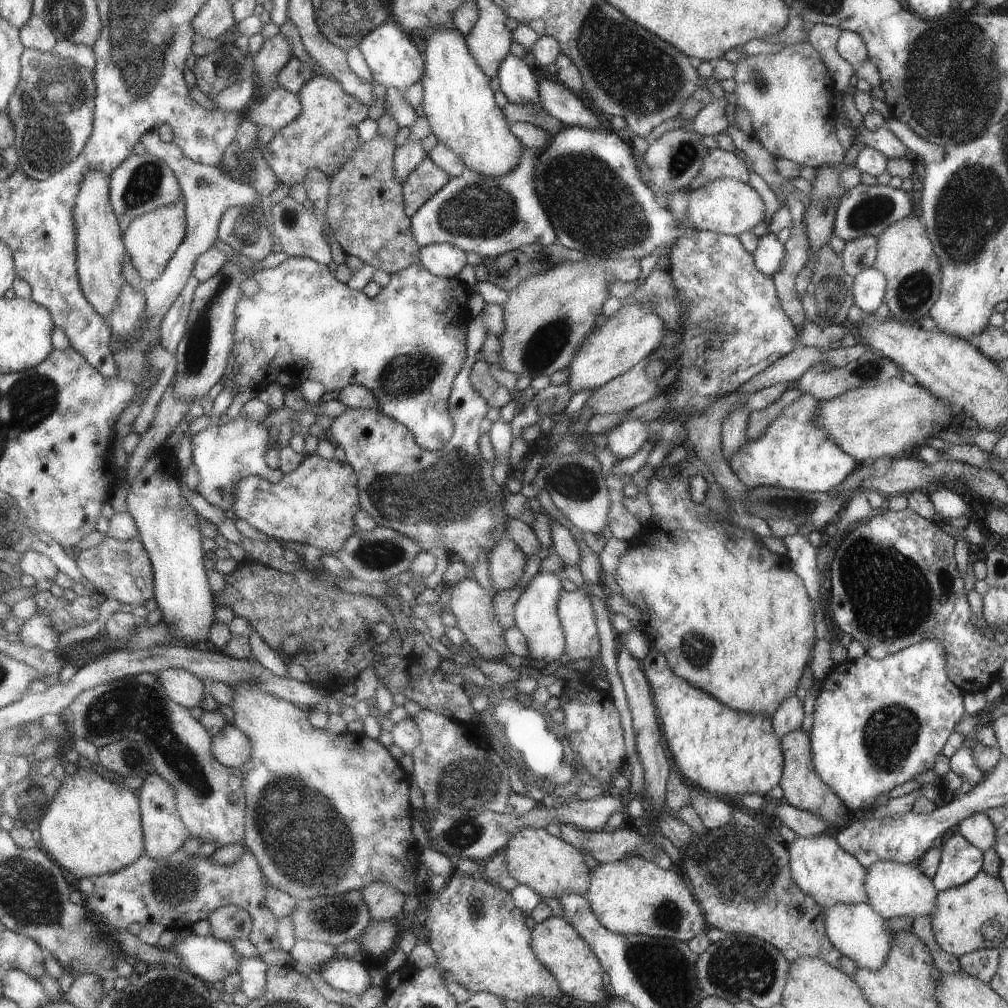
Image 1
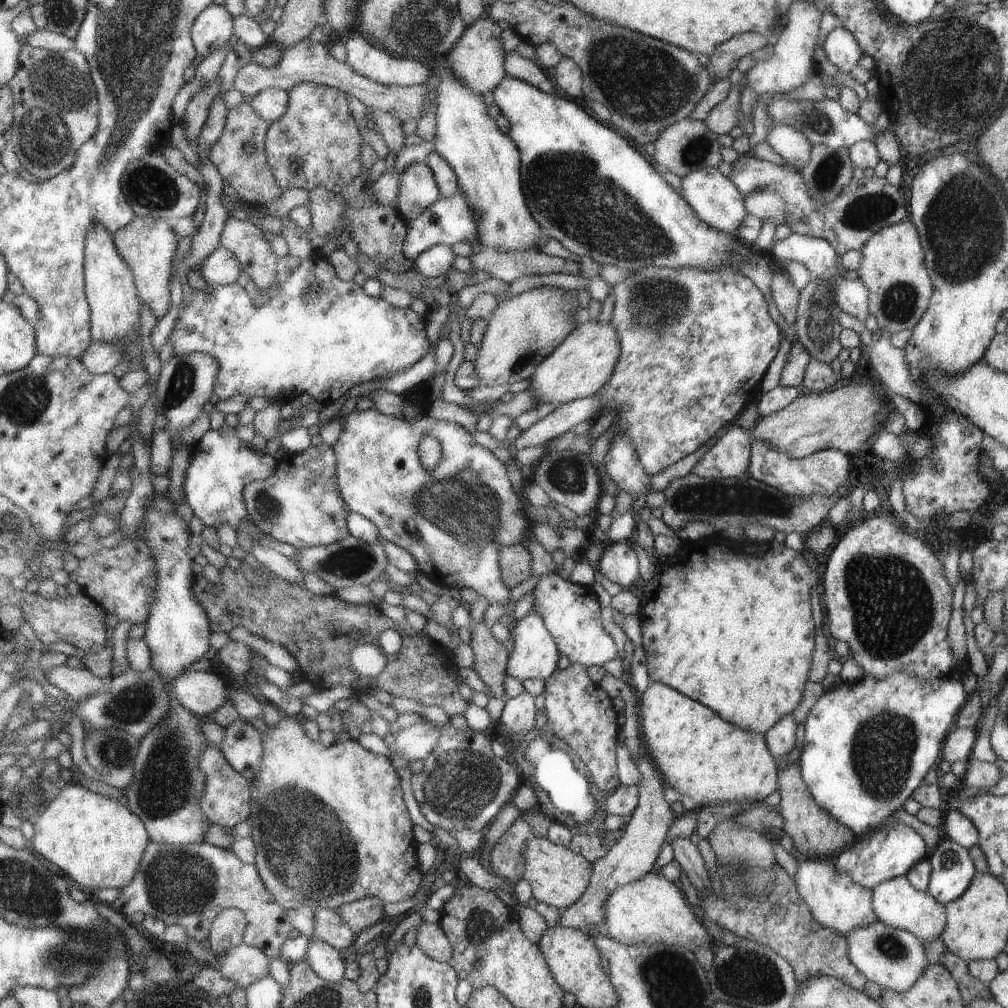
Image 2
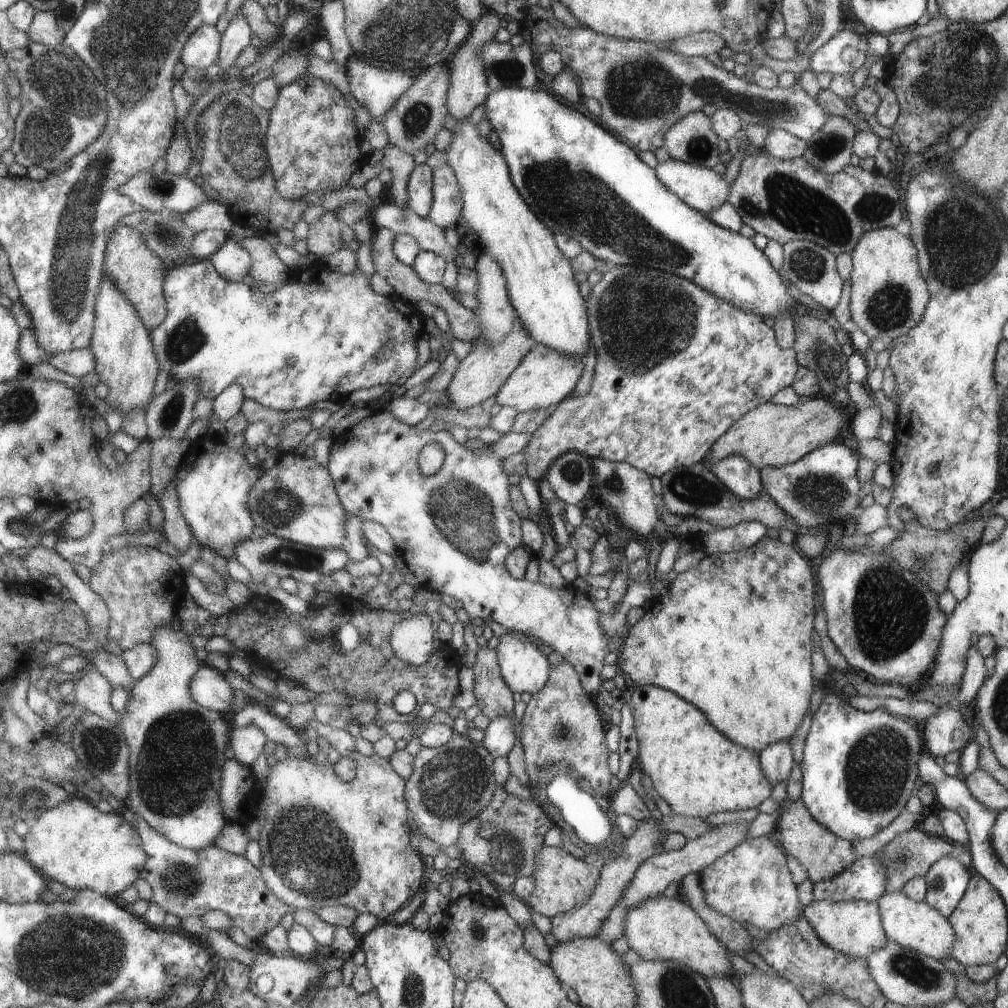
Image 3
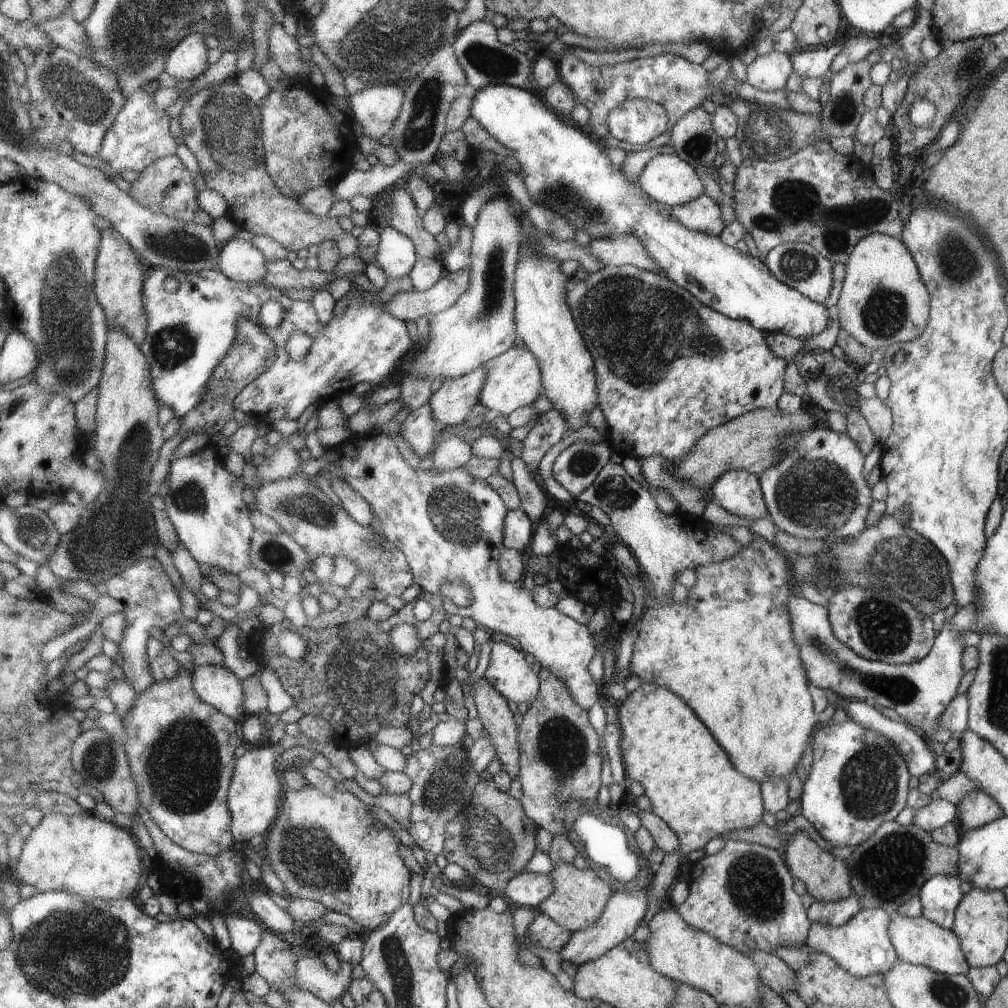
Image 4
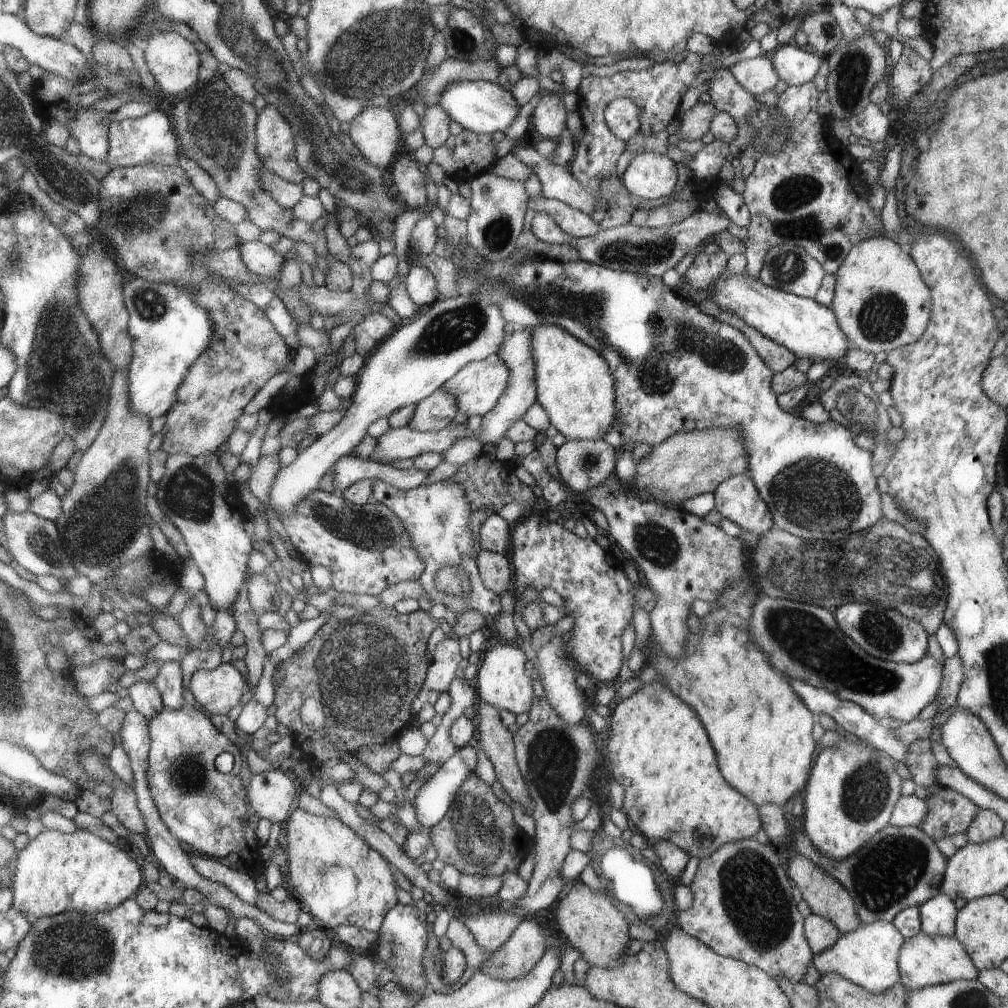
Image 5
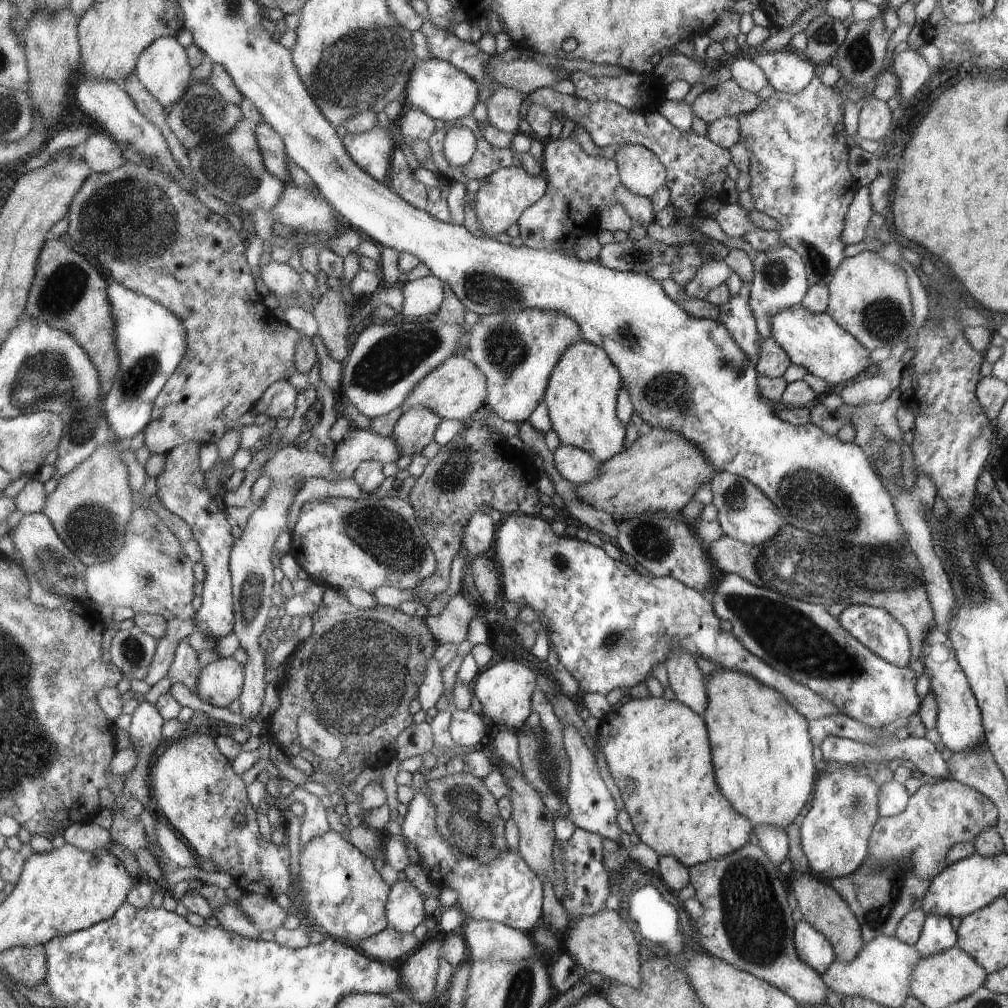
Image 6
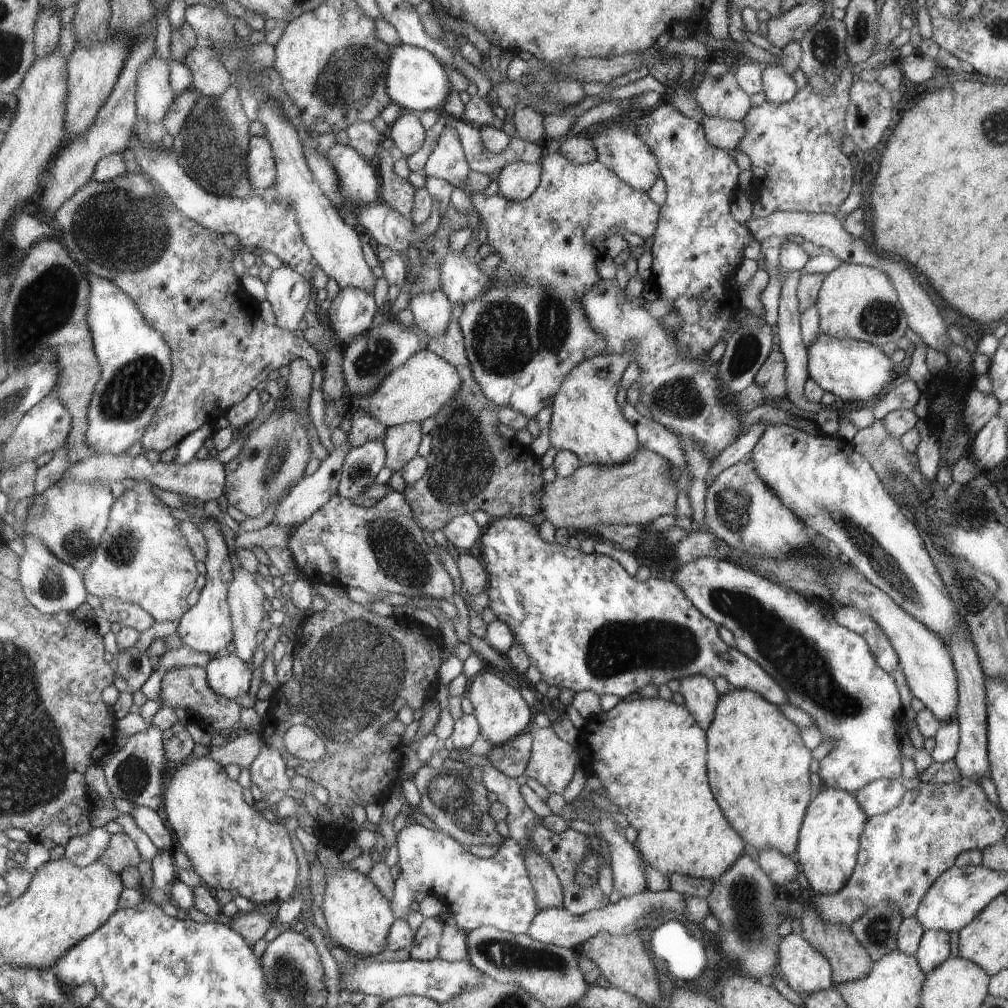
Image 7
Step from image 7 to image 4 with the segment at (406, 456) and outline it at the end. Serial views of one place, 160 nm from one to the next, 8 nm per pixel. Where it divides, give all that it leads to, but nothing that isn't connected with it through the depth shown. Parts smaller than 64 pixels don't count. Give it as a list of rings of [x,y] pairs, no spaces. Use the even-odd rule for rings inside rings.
[[[482,364],[477,370],[464,374],[461,378],[452,378],[438,383],[432,391],[429,404],[432,408],[432,416],[442,427],[458,426],[467,418],[476,404],[481,402],[481,395],[486,381],[490,378],[490,366]]]

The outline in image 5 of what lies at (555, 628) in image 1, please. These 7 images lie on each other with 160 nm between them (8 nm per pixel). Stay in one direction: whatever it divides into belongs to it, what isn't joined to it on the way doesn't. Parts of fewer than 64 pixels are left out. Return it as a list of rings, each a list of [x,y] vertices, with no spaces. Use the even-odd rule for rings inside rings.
[[[502,642],[492,646],[483,659],[477,666],[477,673],[472,675],[476,679],[476,692],[480,699],[499,710],[508,710],[516,717],[522,712],[528,713],[533,707],[534,694],[532,680],[526,676],[526,654],[520,648]]]

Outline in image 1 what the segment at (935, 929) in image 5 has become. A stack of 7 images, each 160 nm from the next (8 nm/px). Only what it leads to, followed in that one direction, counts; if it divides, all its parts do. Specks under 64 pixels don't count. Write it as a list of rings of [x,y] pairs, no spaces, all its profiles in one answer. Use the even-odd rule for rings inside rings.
[[[960,834],[945,839],[942,846],[941,862],[932,883],[937,892],[949,890],[969,882],[982,871],[984,854],[972,846]]]

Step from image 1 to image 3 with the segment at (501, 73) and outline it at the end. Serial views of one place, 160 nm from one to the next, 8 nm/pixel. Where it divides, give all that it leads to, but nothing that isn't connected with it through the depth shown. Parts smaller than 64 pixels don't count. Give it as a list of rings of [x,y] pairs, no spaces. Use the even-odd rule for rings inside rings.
[[[502,88],[492,91],[484,104],[485,116],[492,125],[492,130],[500,138],[500,148],[505,156],[513,176],[513,183],[524,196],[525,202],[532,208],[534,214],[549,230],[562,231],[566,236],[580,242],[584,251],[591,252],[612,266],[602,275],[602,278],[592,285],[590,297],[586,302],[589,319],[591,346],[594,346],[596,365],[590,391],[584,397],[568,397],[560,401],[552,416],[533,433],[534,440],[521,454],[526,456],[525,475],[532,478],[537,485],[545,479],[549,467],[558,457],[568,451],[584,453],[587,457],[598,457],[604,461],[628,463],[638,470],[652,476],[662,476],[672,469],[688,468],[703,461],[706,452],[716,439],[727,432],[730,425],[740,419],[746,412],[758,405],[768,403],[780,390],[790,387],[800,368],[794,350],[781,349],[778,346],[776,331],[764,323],[765,318],[775,318],[789,314],[796,316],[800,301],[796,299],[790,288],[782,281],[780,272],[770,264],[762,249],[758,249],[752,239],[738,232],[726,230],[714,224],[702,212],[694,210],[678,195],[675,195],[657,177],[657,172],[646,166],[634,149],[624,140],[602,130],[584,114],[560,104],[552,94],[538,92],[526,88]]]

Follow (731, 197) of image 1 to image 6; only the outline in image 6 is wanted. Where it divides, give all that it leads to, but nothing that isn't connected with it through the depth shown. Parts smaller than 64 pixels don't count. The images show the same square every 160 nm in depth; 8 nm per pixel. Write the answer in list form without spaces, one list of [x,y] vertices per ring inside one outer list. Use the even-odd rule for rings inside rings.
[[[632,143],[620,146],[613,159],[621,181],[635,195],[650,199],[667,184],[666,166],[649,147]]]

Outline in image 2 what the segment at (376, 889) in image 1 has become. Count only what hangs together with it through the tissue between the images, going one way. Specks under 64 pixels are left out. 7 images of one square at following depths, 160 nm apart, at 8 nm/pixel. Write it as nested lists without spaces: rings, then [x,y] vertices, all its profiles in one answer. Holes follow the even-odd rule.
[[[362,898],[358,901],[346,903],[336,909],[338,916],[344,920],[344,924],[354,932],[355,936],[370,929],[379,921],[386,918],[384,915],[385,904],[378,898]]]

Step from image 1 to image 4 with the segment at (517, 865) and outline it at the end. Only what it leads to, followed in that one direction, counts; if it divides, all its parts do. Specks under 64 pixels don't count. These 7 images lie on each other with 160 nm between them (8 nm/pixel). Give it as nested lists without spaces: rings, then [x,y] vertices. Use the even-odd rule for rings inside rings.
[[[559,860],[553,862],[553,869],[550,872],[552,882],[554,882],[554,892],[546,900],[542,900],[538,910],[548,916],[559,927],[568,928],[570,932],[585,930],[588,926],[594,925],[598,918],[605,913],[606,906],[609,905],[612,895],[612,888],[608,882],[596,876],[596,872],[586,868],[584,870],[576,868],[574,864],[567,864]]]

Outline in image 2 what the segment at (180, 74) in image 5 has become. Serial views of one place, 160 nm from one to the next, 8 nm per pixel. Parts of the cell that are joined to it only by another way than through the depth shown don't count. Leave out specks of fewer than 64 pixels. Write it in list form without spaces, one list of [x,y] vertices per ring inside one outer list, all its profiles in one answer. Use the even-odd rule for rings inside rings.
[[[214,4],[198,14],[193,23],[193,43],[203,59],[210,57],[232,36],[233,16],[228,8]]]

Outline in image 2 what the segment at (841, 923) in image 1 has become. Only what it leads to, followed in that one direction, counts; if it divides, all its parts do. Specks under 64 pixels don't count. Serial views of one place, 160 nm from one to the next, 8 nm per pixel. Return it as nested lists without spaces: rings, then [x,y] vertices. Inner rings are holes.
[[[876,920],[874,924],[864,924],[846,934],[844,938],[849,944],[849,958],[856,964],[862,975],[888,990],[897,992],[910,990],[910,986],[914,986],[914,982],[921,977],[922,970],[926,969],[926,962],[929,962],[922,940],[906,930],[887,926],[880,920]]]

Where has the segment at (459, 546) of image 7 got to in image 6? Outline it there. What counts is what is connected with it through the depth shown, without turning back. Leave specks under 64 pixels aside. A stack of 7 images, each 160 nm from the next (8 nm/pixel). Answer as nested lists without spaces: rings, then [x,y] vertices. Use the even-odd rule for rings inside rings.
[[[474,513],[468,524],[463,528],[461,546],[472,558],[483,555],[492,548],[497,531],[494,523],[487,514]]]

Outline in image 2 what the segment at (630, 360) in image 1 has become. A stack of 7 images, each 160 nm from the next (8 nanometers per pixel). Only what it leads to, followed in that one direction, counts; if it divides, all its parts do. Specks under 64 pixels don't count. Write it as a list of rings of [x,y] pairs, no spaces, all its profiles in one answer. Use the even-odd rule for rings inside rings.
[[[586,319],[530,377],[530,390],[534,392],[534,398],[540,400],[540,405],[556,404],[556,407],[591,396],[610,382],[622,353],[621,332],[612,320],[600,324],[599,320]]]

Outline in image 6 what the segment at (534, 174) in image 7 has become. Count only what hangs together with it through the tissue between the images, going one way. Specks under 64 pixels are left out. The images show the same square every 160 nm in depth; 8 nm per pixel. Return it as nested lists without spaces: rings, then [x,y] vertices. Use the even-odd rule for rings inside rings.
[[[502,167],[495,170],[488,178],[481,181],[480,189],[475,192],[475,214],[484,232],[490,238],[505,232],[518,222],[522,213],[540,201],[547,189],[544,175],[530,174],[524,167]]]

